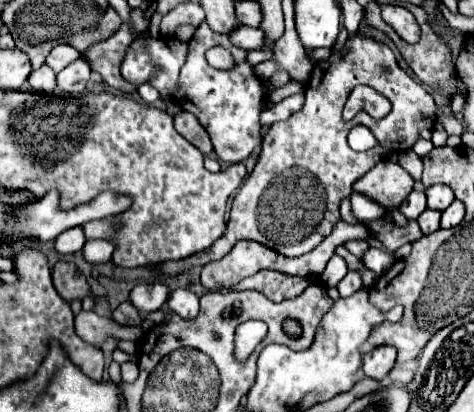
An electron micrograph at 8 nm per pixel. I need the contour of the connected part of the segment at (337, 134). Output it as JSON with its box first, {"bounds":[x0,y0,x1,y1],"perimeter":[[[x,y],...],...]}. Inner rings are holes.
{"bounds":[163,34,435,276],"perimeter":[[[355,34],[347,38],[345,48],[339,54],[333,54],[326,61],[317,62],[314,67],[327,67],[325,69],[314,68],[311,78],[307,82],[305,88],[305,104],[299,112],[295,112],[291,118],[287,118],[285,122],[275,122],[271,126],[271,130],[265,134],[263,138],[263,150],[259,154],[259,160],[253,168],[253,172],[249,174],[249,178],[241,184],[233,206],[231,206],[231,218],[227,224],[227,232],[223,234],[223,238],[219,238],[207,252],[199,252],[193,254],[185,260],[179,262],[163,262],[163,276],[175,276],[191,266],[205,266],[213,260],[221,260],[239,240],[255,240],[283,256],[303,256],[305,252],[311,252],[317,244],[323,242],[323,238],[327,238],[327,234],[333,232],[335,228],[335,220],[339,220],[339,202],[347,196],[351,196],[353,192],[353,184],[355,180],[359,180],[365,172],[369,172],[369,168],[373,168],[377,162],[387,160],[389,152],[401,152],[401,150],[409,150],[419,138],[431,140],[431,132],[435,126],[435,102],[431,98],[431,94],[413,78],[409,78],[395,62],[393,52],[389,50],[389,46],[375,42],[373,38]],[[357,84],[367,84],[373,86],[376,91],[381,92],[393,104],[393,110],[381,118],[375,120],[365,111],[358,113],[352,120],[345,122],[341,112],[343,112],[343,104],[349,96],[349,92],[357,86]],[[353,126],[367,126],[373,136],[377,138],[377,146],[367,150],[367,152],[353,152],[347,144],[347,134]],[[299,168],[311,172],[311,174],[299,174]]]}

